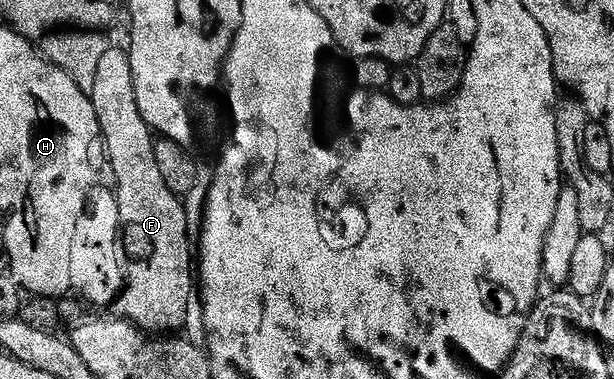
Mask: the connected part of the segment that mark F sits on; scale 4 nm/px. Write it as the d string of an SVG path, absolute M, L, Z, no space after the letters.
M110 46L100 59L96 71L95 88L91 95L95 114L99 118L101 137L105 139L110 166L115 181L120 235L123 237L123 256L127 261L127 275L123 280L120 296L115 301L116 315L129 320L142 332L173 334L185 324L189 316L189 303L195 300L195 252L189 249L189 216L185 213L182 197L167 190L163 174L155 162L155 136L149 123L139 114L139 102L135 102L135 82L131 74L129 53L124 47Z

